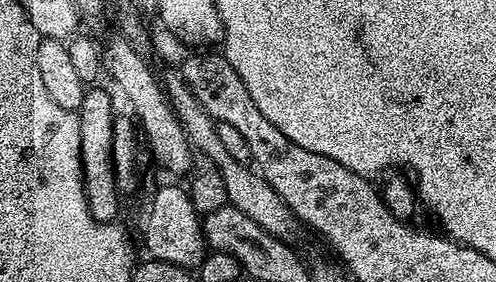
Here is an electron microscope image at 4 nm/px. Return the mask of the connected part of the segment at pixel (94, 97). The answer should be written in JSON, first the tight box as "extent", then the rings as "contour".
{"extent":[76,88,122,222],"contour":[[[86,88],[81,108],[76,110],[79,123],[79,143],[81,144],[81,174],[85,179],[87,207],[97,221],[116,222],[117,212],[121,209],[122,194],[117,191],[115,167],[111,156],[111,139],[113,138],[113,101],[105,89]]]}

